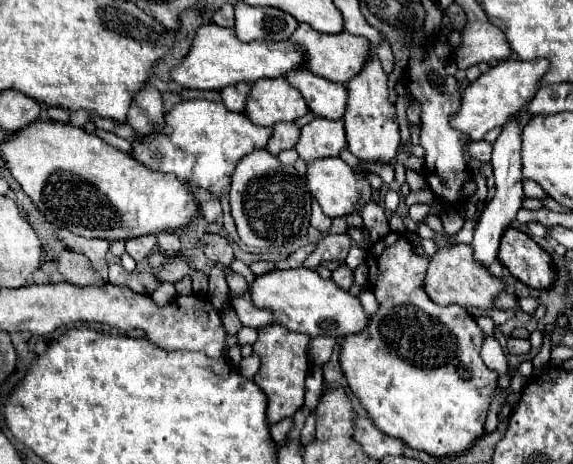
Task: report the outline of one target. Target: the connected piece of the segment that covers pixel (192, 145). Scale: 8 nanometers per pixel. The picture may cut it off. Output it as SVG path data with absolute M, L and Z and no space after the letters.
M187 100L173 106L173 110L165 114L161 134L145 136L145 142L133 142L133 158L153 170L175 174L187 188L203 186L215 198L221 198L223 188L229 186L231 174L241 156L247 156L259 148L263 150L271 134L273 128L253 124L245 114L227 110L223 102Z

